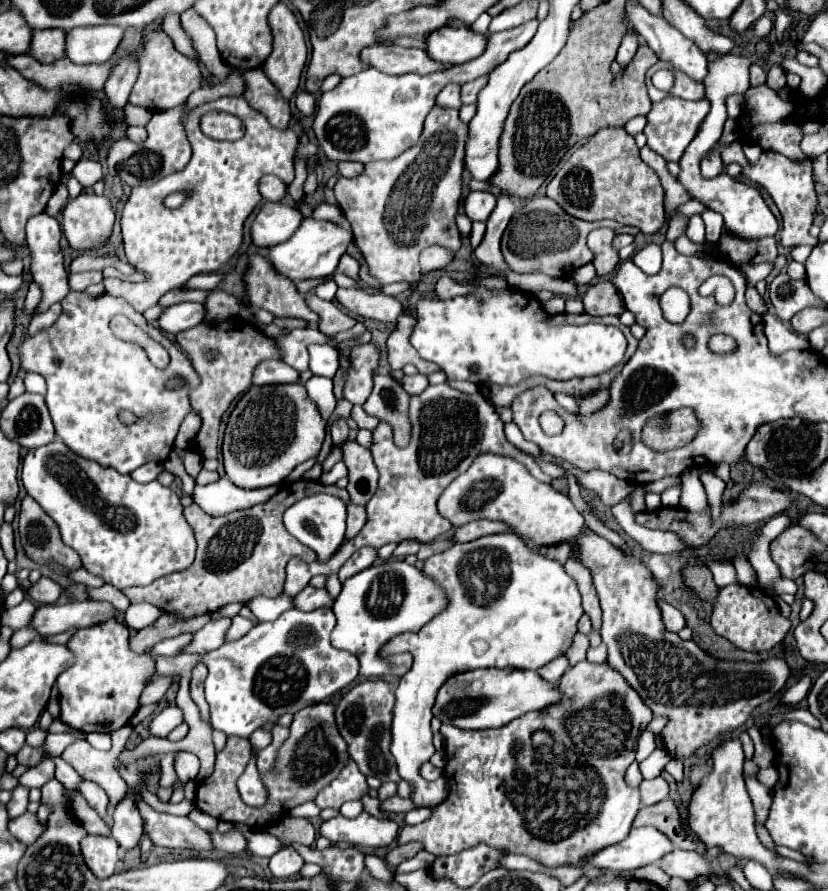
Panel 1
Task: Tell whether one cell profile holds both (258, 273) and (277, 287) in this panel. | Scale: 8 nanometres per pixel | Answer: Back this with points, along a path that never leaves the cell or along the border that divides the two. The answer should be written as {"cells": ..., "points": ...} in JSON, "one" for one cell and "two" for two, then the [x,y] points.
{"cells":"one","points":[[268,279]]}

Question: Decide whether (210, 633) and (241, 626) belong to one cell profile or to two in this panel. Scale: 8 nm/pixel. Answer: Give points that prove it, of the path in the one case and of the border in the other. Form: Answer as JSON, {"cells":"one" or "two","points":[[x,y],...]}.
{"cells":"two","points":[[224,641],[225,632],[227,632],[229,626],[231,626],[232,619]]}

